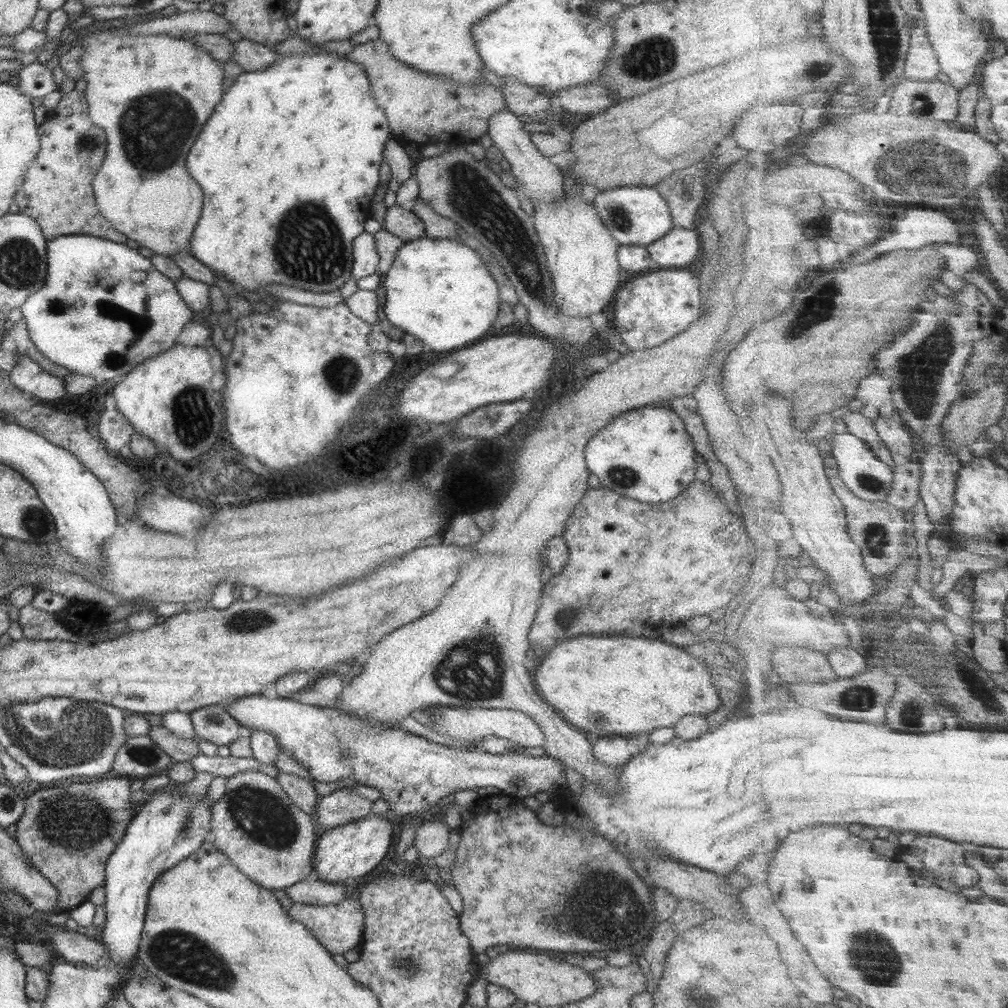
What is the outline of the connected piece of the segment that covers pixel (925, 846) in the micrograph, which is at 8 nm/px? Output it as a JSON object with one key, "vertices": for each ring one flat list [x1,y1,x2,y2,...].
{"vertices":[[911,831,900,834,897,842,903,845,907,852,919,856,925,868,931,871,936,879,950,879,959,888,977,885,980,881,980,873,965,862,965,851,959,843,936,835,923,835]]}

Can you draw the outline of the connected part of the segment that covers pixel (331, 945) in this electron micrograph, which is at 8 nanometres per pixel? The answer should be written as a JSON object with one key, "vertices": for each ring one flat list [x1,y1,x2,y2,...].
{"vertices":[[355,893,348,895,337,904,325,904,323,906,311,906,310,904,293,903,286,913,297,922,300,922,312,934,312,936,333,954,343,954,349,949,361,943,361,936,364,929,364,916,361,905]]}

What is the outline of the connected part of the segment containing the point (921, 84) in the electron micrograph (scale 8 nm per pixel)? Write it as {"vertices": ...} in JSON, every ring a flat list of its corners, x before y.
{"vertices":[[905,80,897,86,889,112,895,115,927,115,933,120,952,121,959,116,959,91,951,82]]}

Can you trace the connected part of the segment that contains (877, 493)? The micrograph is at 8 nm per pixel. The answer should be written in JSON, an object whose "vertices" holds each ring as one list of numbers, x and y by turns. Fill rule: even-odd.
{"vertices":[[853,433,835,434,832,438,832,454,837,459,841,478,850,489,863,500,887,500,894,487,896,472,889,464,873,452,873,449,861,437]]}

